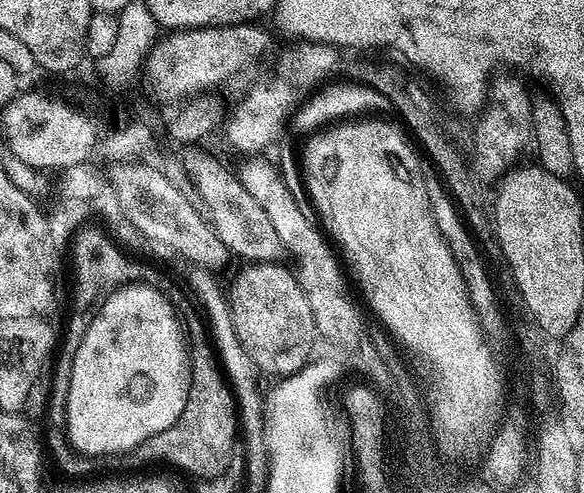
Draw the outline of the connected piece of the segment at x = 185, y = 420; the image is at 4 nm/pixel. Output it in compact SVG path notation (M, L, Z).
M192 306L181 310L181 318L185 323L185 342L188 347L188 363L191 372L191 383L188 385L185 406L182 408L181 415L165 432L151 436L149 440L139 444L137 449L130 451L124 459L129 468L137 468L140 464L165 462L177 467L177 470L182 473L191 468L195 472L215 474L227 462L225 454L231 448L231 429L239 428L236 395L217 361L208 327L197 313L196 307Z

